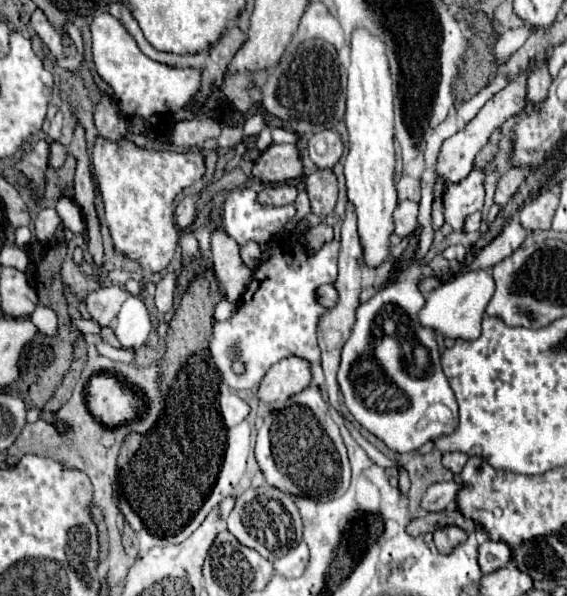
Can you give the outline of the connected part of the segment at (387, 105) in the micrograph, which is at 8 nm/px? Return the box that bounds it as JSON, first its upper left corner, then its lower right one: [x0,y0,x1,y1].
[345,28,397,266]

